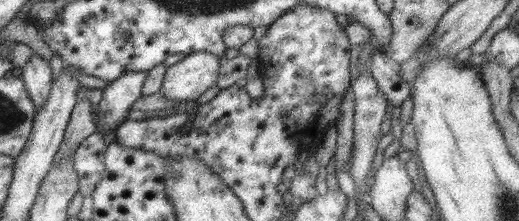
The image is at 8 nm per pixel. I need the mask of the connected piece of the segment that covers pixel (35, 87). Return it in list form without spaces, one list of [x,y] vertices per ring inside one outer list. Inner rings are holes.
[[[32,52],[30,60],[25,61],[25,66],[21,68],[20,78],[34,111],[39,111],[52,88],[53,79],[49,64]]]

